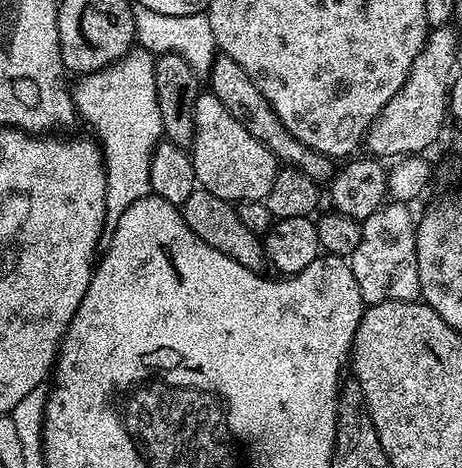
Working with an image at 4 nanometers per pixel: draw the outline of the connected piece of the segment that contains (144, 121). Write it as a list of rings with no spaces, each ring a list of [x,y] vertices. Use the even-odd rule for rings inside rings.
[[[141,47],[98,72],[83,74],[71,88],[77,114],[94,127],[106,175],[106,215],[99,248],[108,249],[126,207],[152,193],[150,159],[163,138],[161,111],[154,82],[155,56]]]

